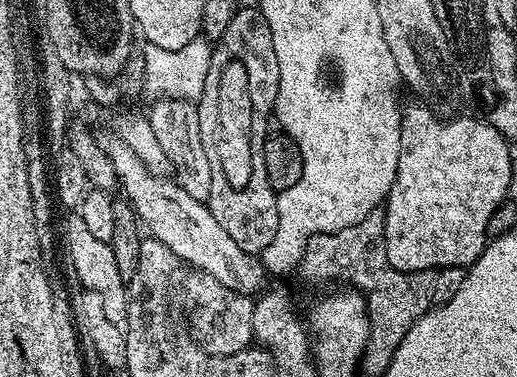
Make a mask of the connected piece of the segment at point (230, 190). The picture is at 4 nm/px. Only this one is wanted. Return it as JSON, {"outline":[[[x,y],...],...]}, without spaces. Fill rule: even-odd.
{"outline":[[[257,153],[254,157],[254,173],[250,177],[250,185],[245,187],[231,187],[222,177],[217,178],[212,185],[212,192],[207,199],[207,205],[210,213],[214,213],[214,221],[218,221],[218,225],[222,225],[222,229],[226,229],[226,233],[230,233],[230,237],[234,237],[234,241],[238,241],[238,245],[242,249],[253,253],[263,252],[274,241],[274,235],[278,233],[278,201],[276,200],[277,191],[270,185],[270,181],[266,177],[266,165],[264,164],[263,154]]]}

